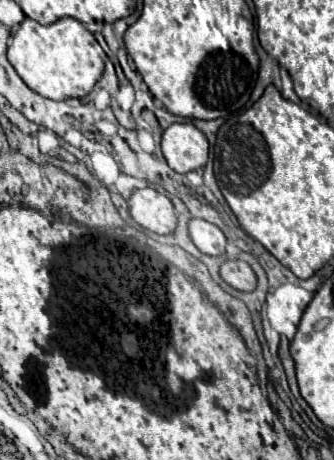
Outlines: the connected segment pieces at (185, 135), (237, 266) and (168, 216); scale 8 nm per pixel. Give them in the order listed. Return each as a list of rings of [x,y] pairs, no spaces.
[[[191,122],[187,124],[171,124],[161,138],[161,150],[167,164],[179,172],[187,174],[191,170],[203,168],[207,164],[209,142],[205,134],[195,128]]]
[[[227,260],[221,264],[221,278],[241,292],[253,292],[257,286],[257,276],[247,262]]]
[[[143,188],[129,198],[129,212],[137,224],[155,234],[171,234],[177,228],[177,214],[171,200],[153,190]]]

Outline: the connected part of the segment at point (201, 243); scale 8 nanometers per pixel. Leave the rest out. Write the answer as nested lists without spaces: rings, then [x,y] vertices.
[[[193,218],[189,222],[189,234],[191,234],[191,240],[195,242],[195,246],[203,254],[209,254],[209,256],[223,256],[225,254],[227,238],[215,224],[211,224],[207,220]]]

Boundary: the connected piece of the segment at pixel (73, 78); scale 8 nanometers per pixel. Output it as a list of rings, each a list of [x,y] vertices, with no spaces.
[[[25,18],[21,28],[11,36],[7,58],[31,90],[51,100],[87,96],[109,60],[95,36],[75,18],[59,18],[47,26]]]

